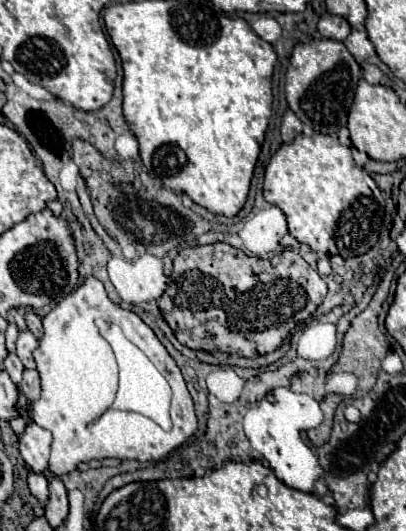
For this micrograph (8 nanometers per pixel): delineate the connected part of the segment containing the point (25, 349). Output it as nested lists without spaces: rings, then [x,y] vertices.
[[[29,330],[19,332],[19,338],[17,338],[17,356],[23,362],[23,366],[29,368],[29,370],[35,368],[35,362],[33,362],[33,356],[31,356],[31,352],[35,348],[37,348],[37,338]]]

